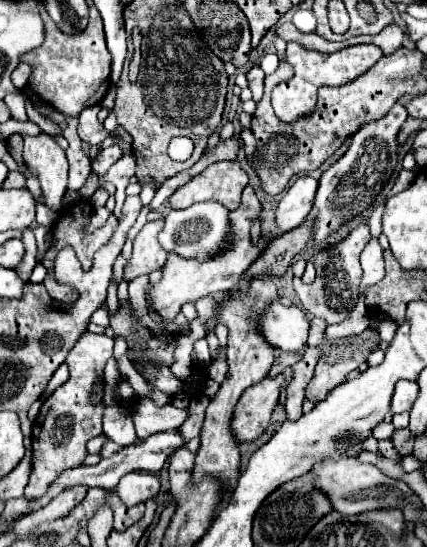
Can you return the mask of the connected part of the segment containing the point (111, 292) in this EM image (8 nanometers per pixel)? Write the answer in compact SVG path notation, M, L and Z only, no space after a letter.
M111 281L110 285L108 286L107 298L105 301L110 313L115 313L119 307L117 288L118 285L114 281Z

